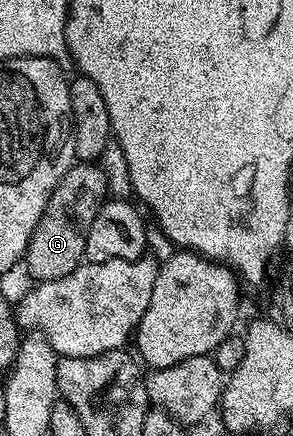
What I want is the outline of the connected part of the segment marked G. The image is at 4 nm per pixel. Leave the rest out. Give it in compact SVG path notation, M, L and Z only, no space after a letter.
M76 163L72 165L69 171L53 187L49 195L49 203L45 203L45 211L37 223L37 227L31 236L31 242L27 248L25 266L36 278L36 282L45 282L49 280L61 279L62 276L69 275L84 260L83 252L85 243L89 235L89 227L93 227L93 219L97 211L101 211L104 201L108 200L109 190L107 187L107 176L99 163Z

